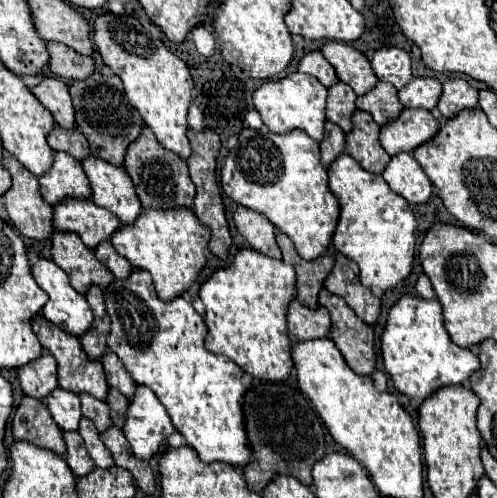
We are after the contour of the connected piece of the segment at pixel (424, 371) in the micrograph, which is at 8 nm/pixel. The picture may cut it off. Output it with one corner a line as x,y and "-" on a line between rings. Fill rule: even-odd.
403,295
387,313
381,333
381,357
385,371
391,375
397,391
425,399
445,385
463,383
479,369
479,359
471,349
463,349
451,341
443,327
441,303
417,295

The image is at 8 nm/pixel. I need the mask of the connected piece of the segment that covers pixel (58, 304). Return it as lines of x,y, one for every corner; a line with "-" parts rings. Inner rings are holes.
39,257
31,265
31,275
37,279
37,285
49,295
49,301
43,307
45,319
63,327
71,335
81,335
91,325
91,309
85,295
77,293
67,273
55,265
51,259

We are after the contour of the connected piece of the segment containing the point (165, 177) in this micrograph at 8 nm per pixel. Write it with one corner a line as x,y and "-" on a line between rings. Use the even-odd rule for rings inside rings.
147,125
143,127
141,135
133,143
129,143
123,167
133,181
137,197
141,199
143,207
157,207
157,209
169,209
177,205
193,207
195,185
189,179
187,163
177,153
165,149

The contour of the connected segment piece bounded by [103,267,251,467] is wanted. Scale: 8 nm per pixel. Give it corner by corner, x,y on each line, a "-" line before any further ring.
131,269
127,279
115,279
107,289
103,289
103,299
107,313
111,317
111,331
107,335
107,347
123,361
125,369
131,373
133,381
147,385
167,409
175,429
185,437
187,445
193,447
203,463
225,461
229,465
245,465
251,461
247,433
243,427
241,405
247,387
241,383
241,367
223,355
209,353
203,345
207,327
203,317
187,303
183,297
171,301
161,301
153,289
151,275
145,269

